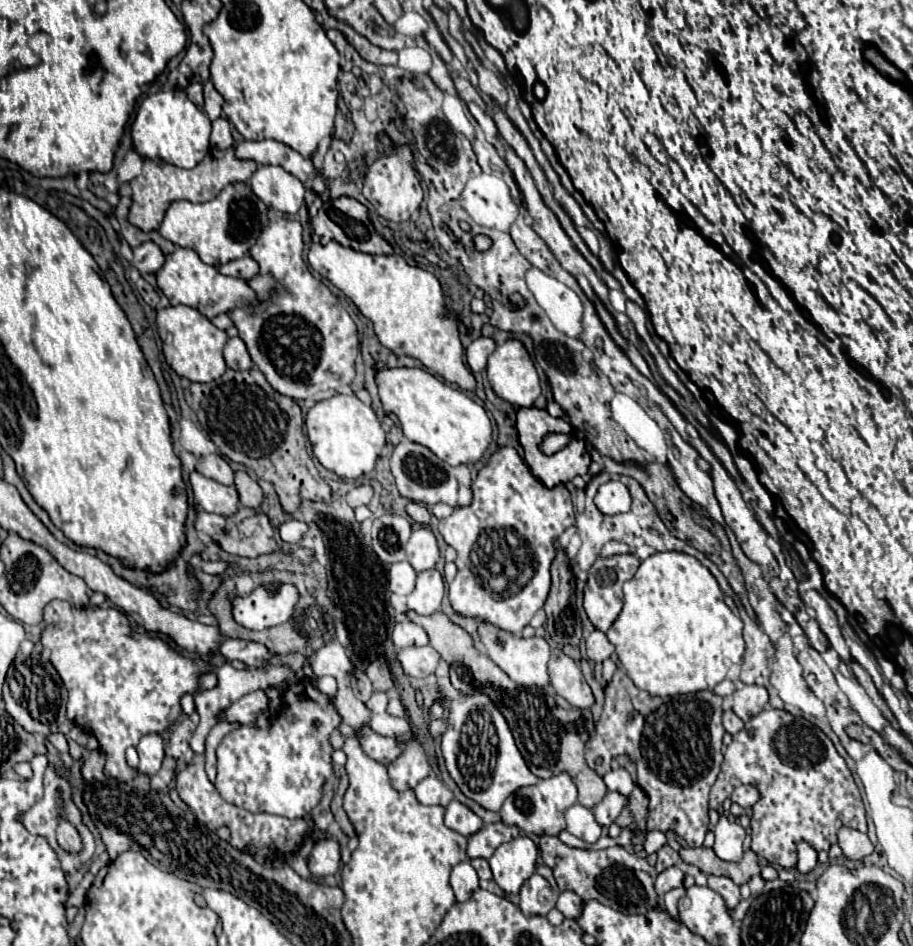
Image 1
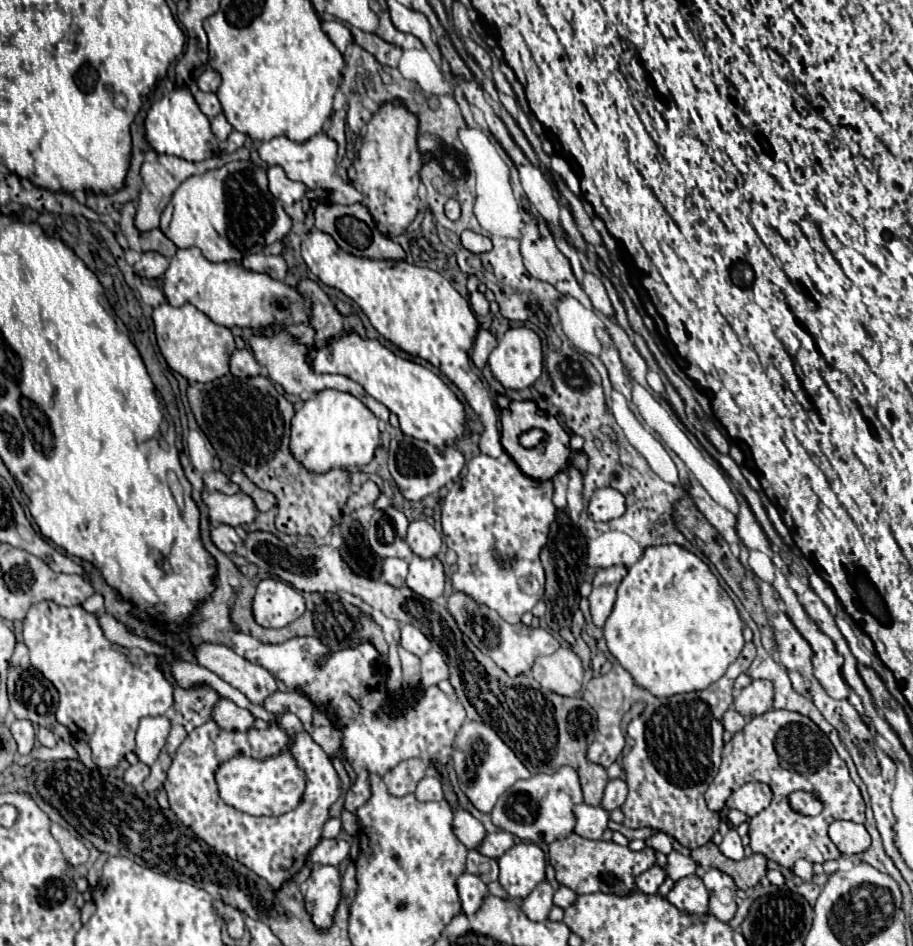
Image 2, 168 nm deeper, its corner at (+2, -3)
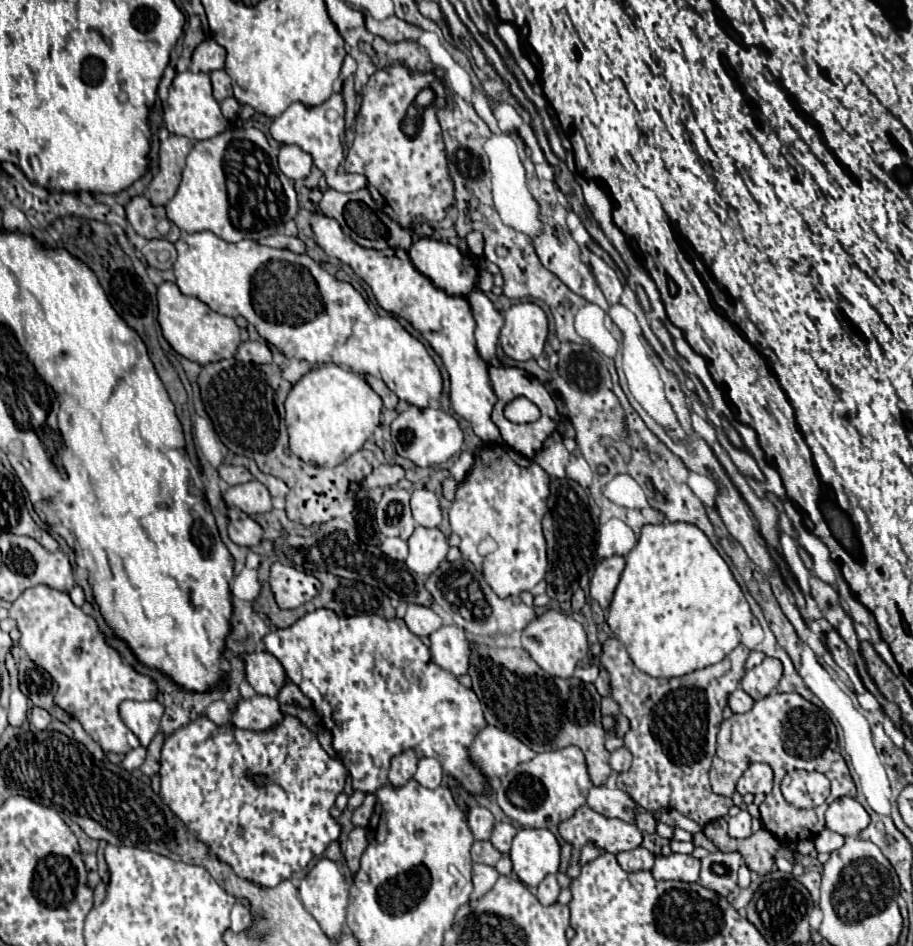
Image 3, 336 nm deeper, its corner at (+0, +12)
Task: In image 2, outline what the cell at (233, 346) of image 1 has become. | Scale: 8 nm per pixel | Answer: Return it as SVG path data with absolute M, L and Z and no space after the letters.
M236 349L230 357L230 372L240 379L254 377L260 373L260 365L248 349Z

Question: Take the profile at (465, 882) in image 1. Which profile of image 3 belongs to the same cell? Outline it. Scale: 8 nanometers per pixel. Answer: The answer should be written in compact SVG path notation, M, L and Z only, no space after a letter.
M474 864L472 870L472 882L474 882L474 890L472 890L472 900L478 900L480 896L484 896L498 880L498 872L492 866L486 864Z

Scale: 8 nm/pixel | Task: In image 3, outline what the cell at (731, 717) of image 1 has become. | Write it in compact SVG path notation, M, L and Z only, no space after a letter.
M742 688L734 690L734 692L730 694L730 698L728 698L728 706L730 706L732 712L736 712L736 714L748 712L748 710L752 708L752 704L754 704L754 700L752 700Z

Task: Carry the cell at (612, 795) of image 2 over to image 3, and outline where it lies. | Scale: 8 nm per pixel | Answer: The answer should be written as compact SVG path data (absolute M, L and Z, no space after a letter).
M622 746L610 754L610 766L614 772L624 772L626 768L630 768L630 764L632 764L632 754L628 748Z

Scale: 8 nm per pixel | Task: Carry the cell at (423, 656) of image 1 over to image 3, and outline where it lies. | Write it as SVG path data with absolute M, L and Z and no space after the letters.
M456 624L440 626L436 632L430 634L430 652L434 656L434 662L452 672L454 676L462 676L468 672L470 666L470 638L464 628Z

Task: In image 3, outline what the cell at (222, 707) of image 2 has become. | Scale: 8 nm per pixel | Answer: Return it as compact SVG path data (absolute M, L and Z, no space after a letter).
M254 696L248 700L240 700L236 712L232 714L232 724L244 730L270 730L284 718L278 700L268 696Z

